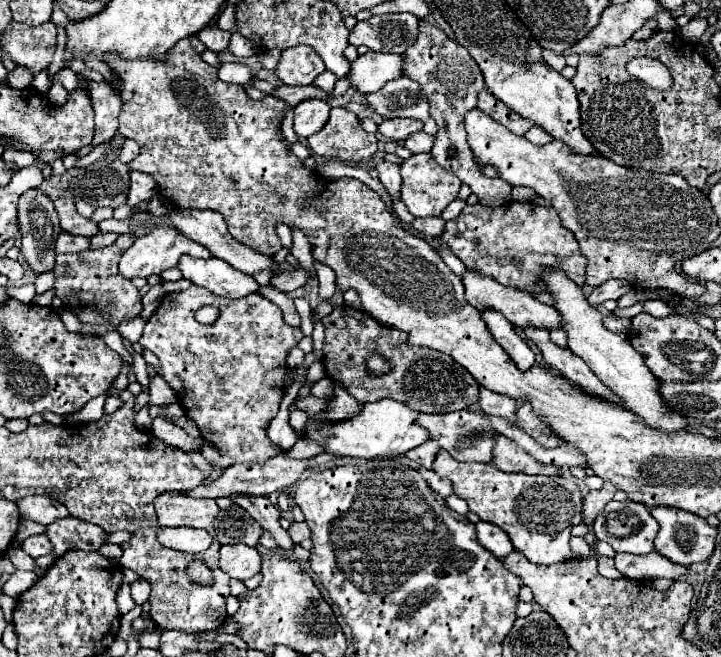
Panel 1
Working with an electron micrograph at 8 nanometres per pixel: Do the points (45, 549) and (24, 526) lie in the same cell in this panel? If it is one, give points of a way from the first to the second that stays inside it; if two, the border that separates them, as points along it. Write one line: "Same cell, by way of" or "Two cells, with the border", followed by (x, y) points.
Two cells, with the border (20, 544), (23, 543), (23, 541), (25, 541), (25, 539), (27, 539), (27, 537), (30, 537), (31, 535), (38, 535), (41, 533), (45, 534)

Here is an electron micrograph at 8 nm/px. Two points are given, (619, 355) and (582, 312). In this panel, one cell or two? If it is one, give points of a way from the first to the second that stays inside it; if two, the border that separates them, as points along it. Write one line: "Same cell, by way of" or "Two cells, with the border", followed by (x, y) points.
Same cell, by way of (598, 339)

